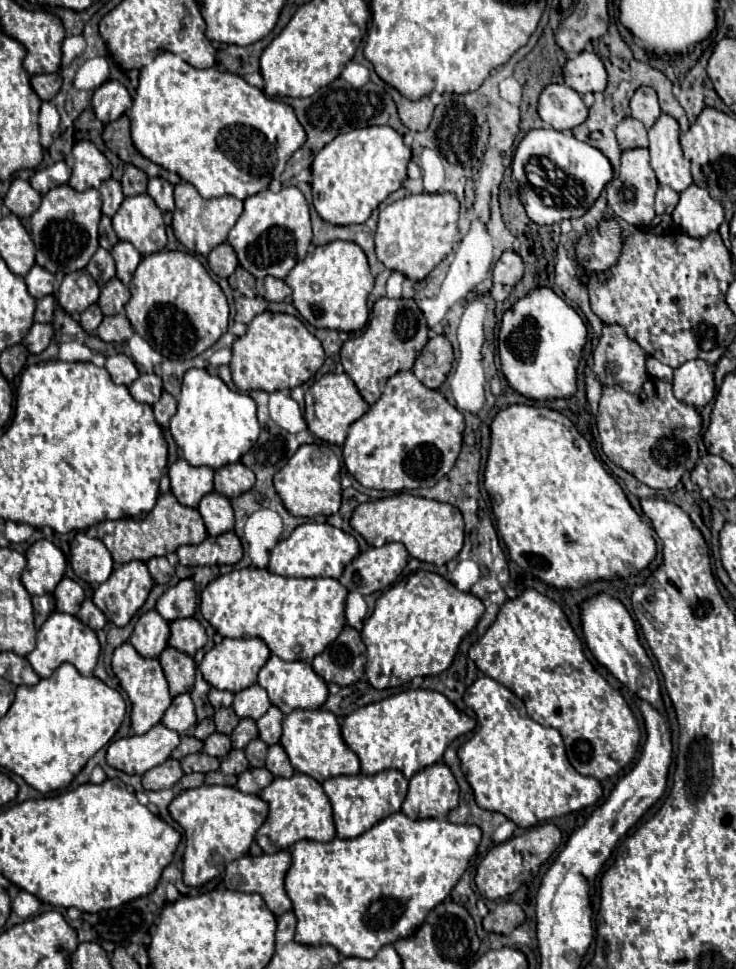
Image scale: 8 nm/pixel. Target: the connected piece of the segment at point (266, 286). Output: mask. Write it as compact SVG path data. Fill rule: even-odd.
M265 277L264 279L257 279L256 290L258 295L266 299L266 301L284 301L286 297L292 295L292 289L274 277Z

